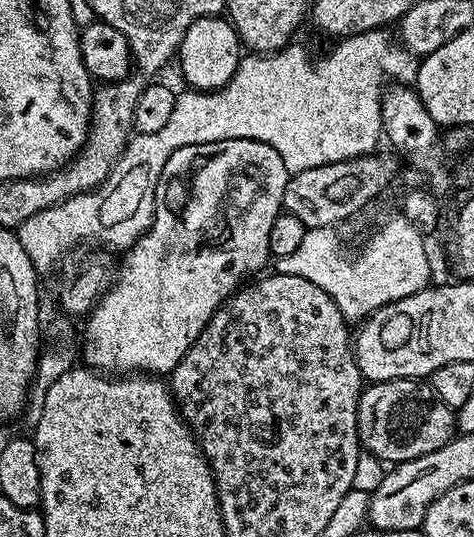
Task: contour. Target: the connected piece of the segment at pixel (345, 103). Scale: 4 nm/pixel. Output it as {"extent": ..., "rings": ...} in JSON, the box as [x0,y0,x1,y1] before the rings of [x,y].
{"extent":[19,29,419,275],"rings":[[[374,29],[344,37],[336,44],[339,46],[316,65],[298,43],[292,43],[286,49],[270,55],[243,55],[239,58],[233,79],[229,79],[225,87],[214,91],[180,92],[176,96],[169,123],[165,123],[165,127],[156,133],[135,133],[111,168],[111,174],[100,183],[98,189],[78,193],[53,207],[45,207],[45,211],[29,215],[29,219],[19,225],[19,242],[21,247],[25,247],[25,255],[29,255],[40,274],[46,275],[70,249],[77,248],[82,241],[100,241],[120,251],[132,248],[150,230],[151,221],[157,216],[157,194],[165,177],[169,155],[181,153],[190,145],[211,147],[233,139],[268,145],[277,151],[288,174],[374,154],[383,137],[383,73],[387,77],[395,77],[391,79],[399,83],[414,82],[419,73],[419,61],[415,54],[404,49],[402,44],[391,45],[385,34],[383,29]]]}

